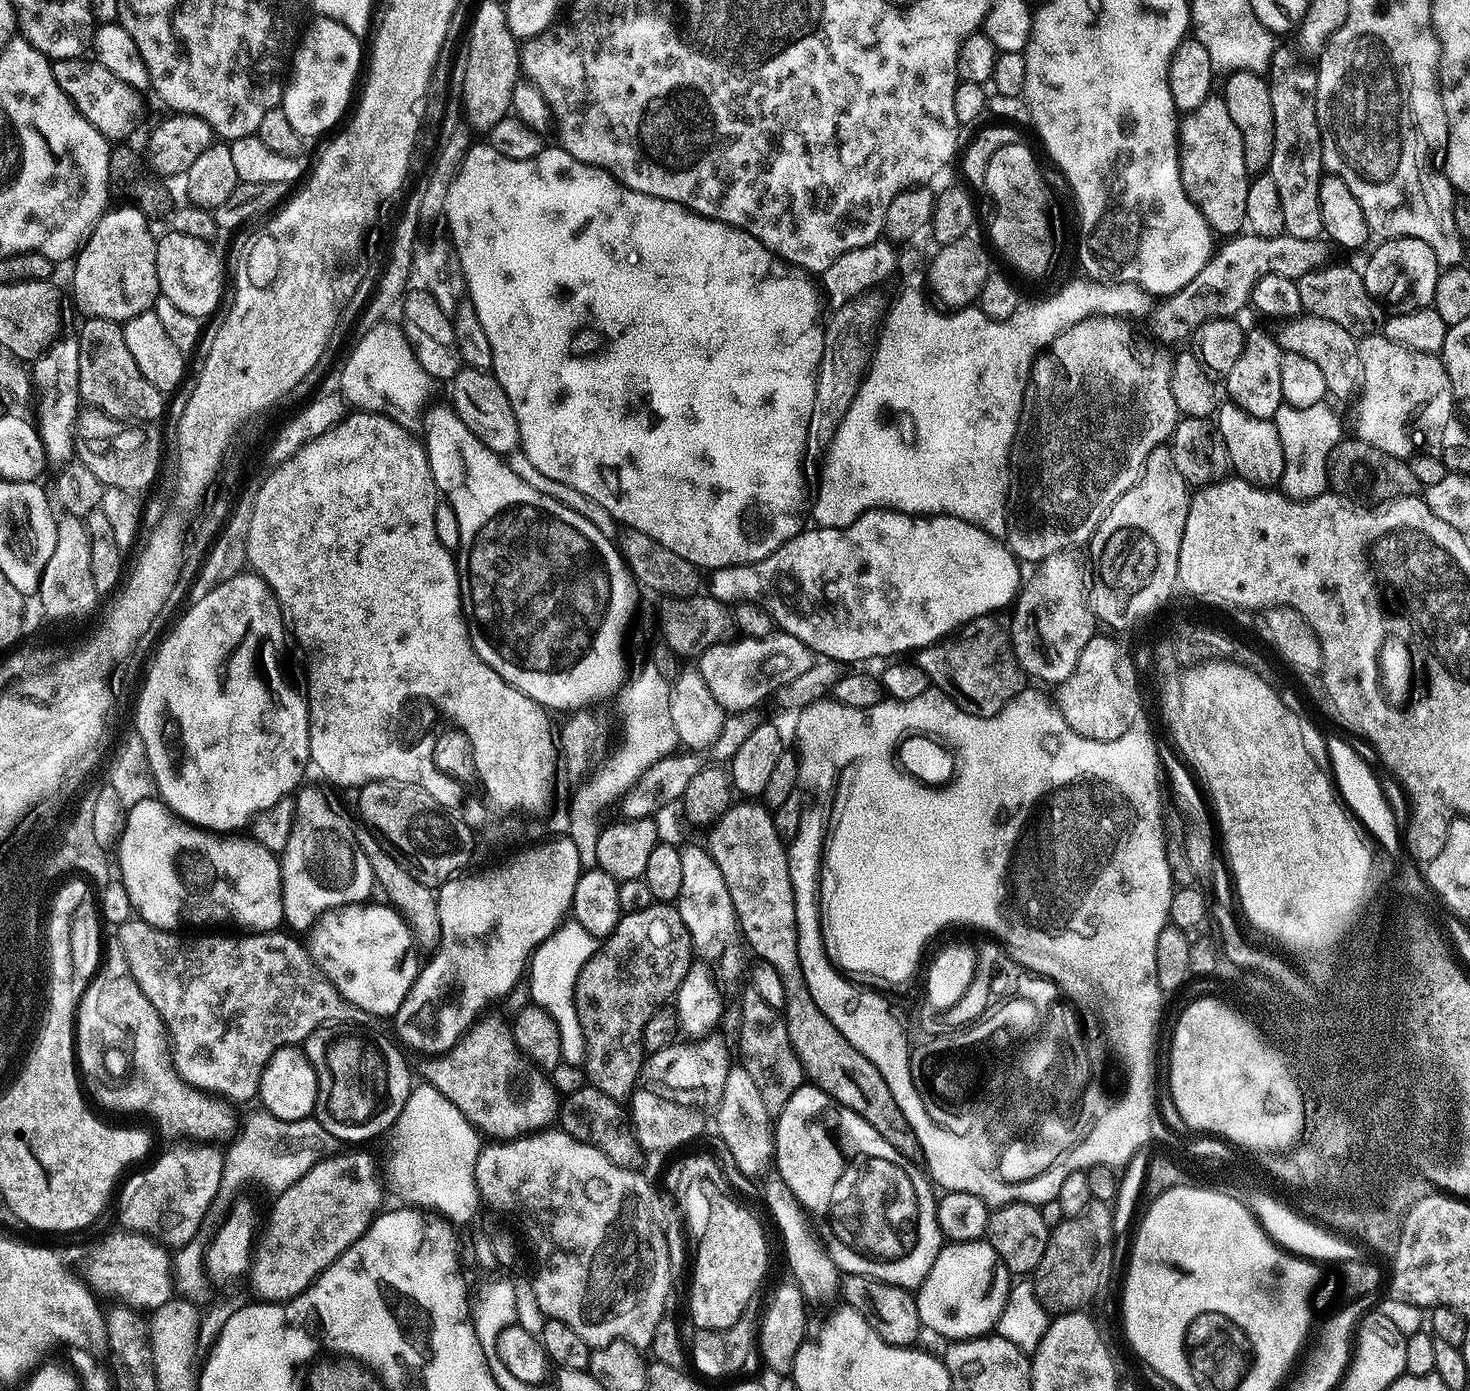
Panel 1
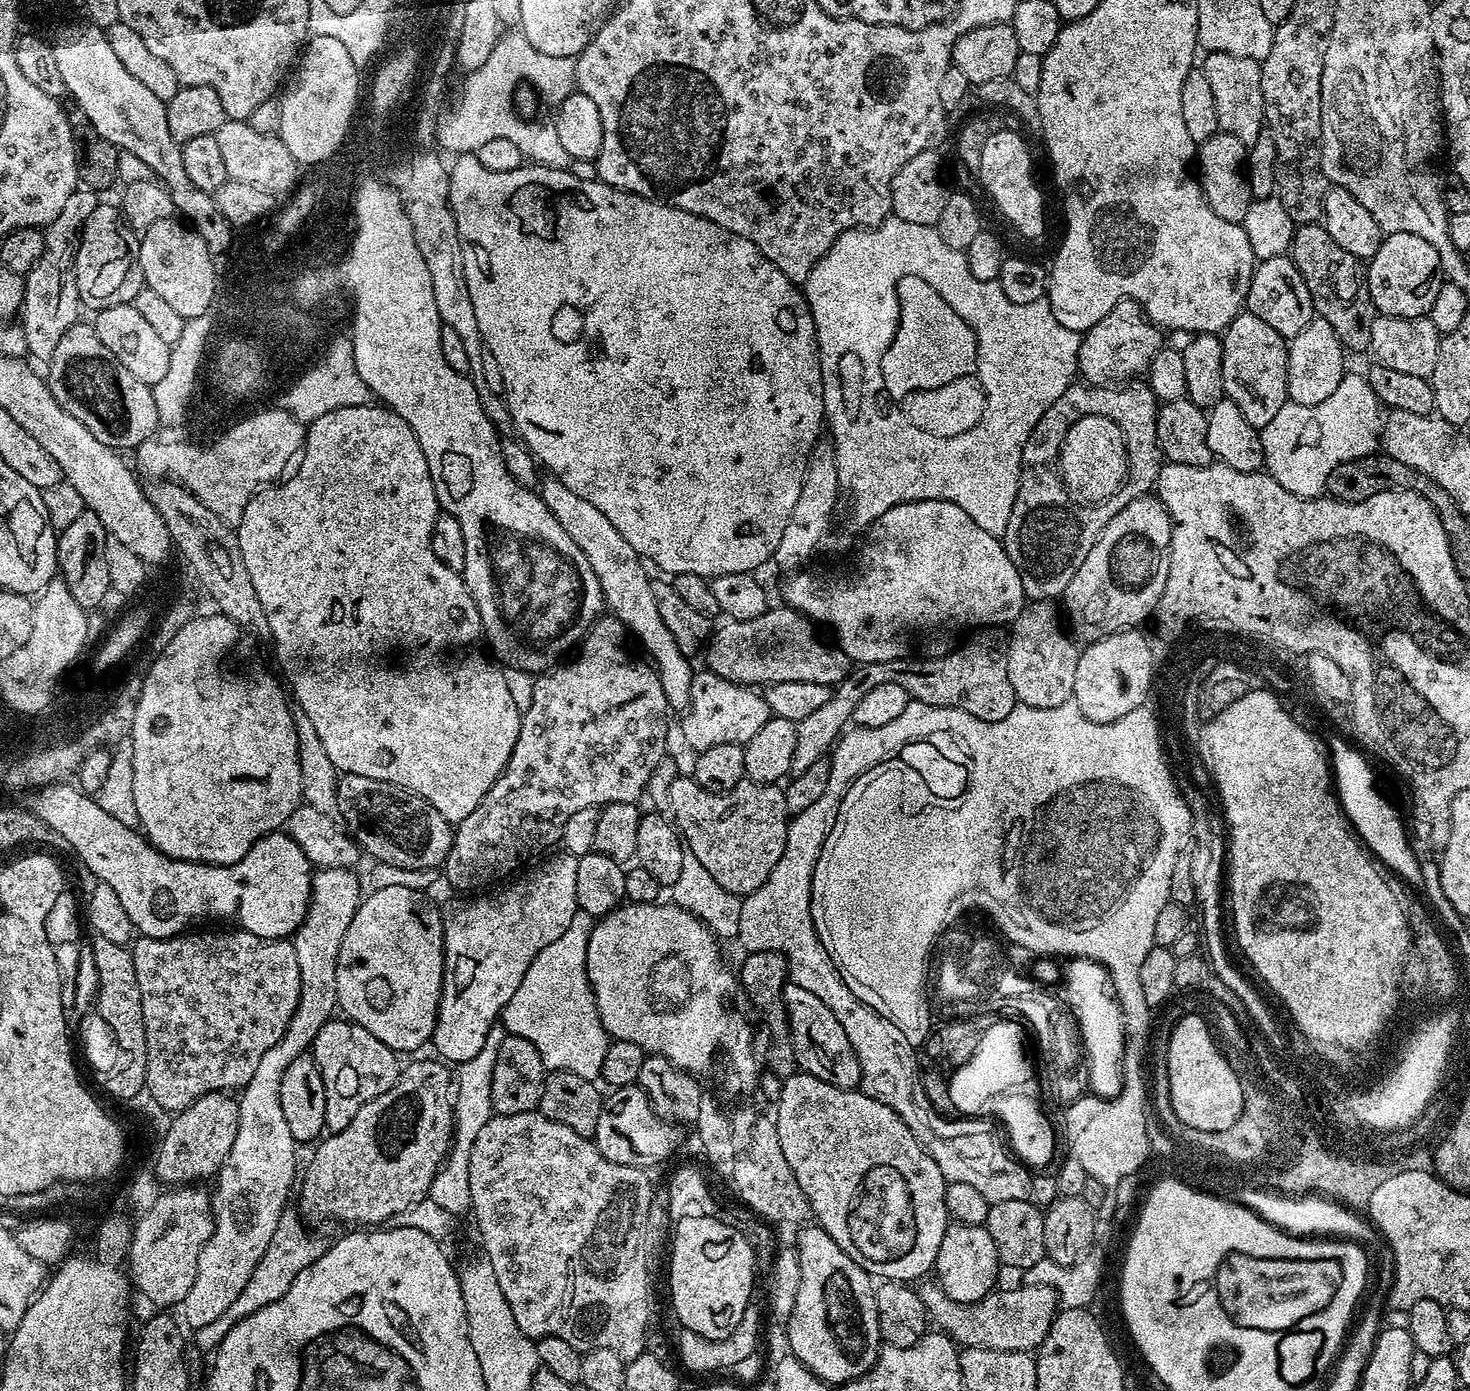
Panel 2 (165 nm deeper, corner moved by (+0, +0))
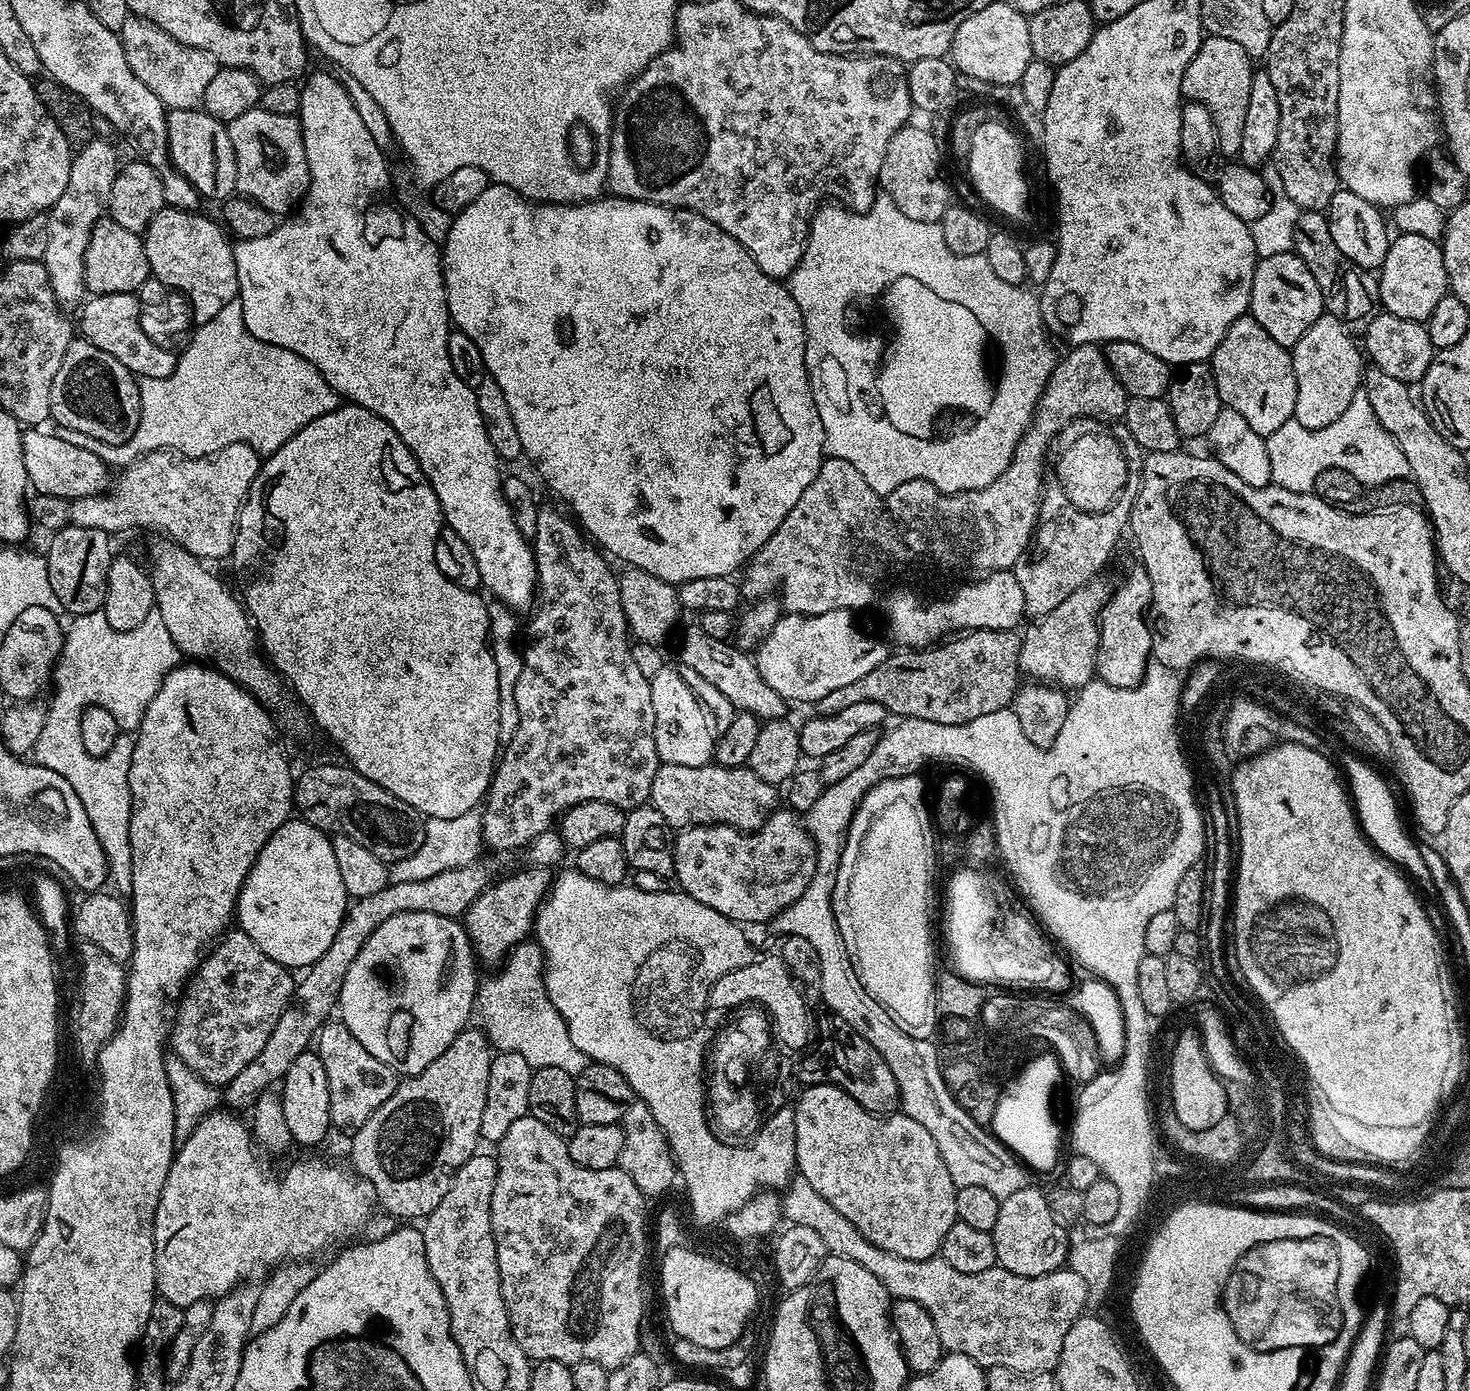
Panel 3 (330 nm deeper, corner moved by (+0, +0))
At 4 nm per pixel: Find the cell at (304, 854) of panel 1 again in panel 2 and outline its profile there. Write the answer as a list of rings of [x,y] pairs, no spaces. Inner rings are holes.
[[[320,868],[312,873],[312,897],[308,903],[306,914],[304,915],[304,923],[296,929],[294,935],[291,937],[294,950],[298,954],[298,966],[300,967],[300,998],[298,1000],[298,1006],[282,1038],[280,1038],[274,1046],[270,1046],[270,1050],[266,1050],[266,1054],[262,1054],[262,1058],[258,1058],[258,1066],[254,1069],[254,1075],[251,1076],[250,1082],[246,1082],[246,1086],[239,1093],[240,1113],[238,1114],[238,1135],[234,1137],[234,1146],[230,1146],[230,1154],[226,1158],[226,1162],[220,1167],[218,1175],[215,1177],[214,1185],[216,1184],[216,1189],[211,1189],[210,1192],[212,1202],[212,1233],[206,1242],[206,1246],[202,1246],[202,1250],[198,1254],[198,1270],[194,1278],[194,1286],[190,1286],[190,1294],[186,1294],[182,1305],[182,1311],[184,1311],[182,1320],[189,1329],[195,1330],[202,1326],[207,1326],[210,1322],[213,1322],[214,1319],[220,1318],[222,1314],[226,1313],[230,1304],[234,1302],[234,1300],[238,1298],[238,1294],[241,1294],[242,1290],[245,1289],[246,1282],[250,1282],[250,1276],[253,1274],[255,1267],[258,1266],[259,1260],[264,1253],[266,1253],[266,1248],[270,1244],[270,1238],[273,1237],[274,1230],[278,1227],[279,1219],[282,1218],[285,1209],[289,1207],[290,1202],[288,1202],[288,1195],[290,1195],[291,1192],[293,1195],[294,1185],[298,1180],[298,1168],[296,1172],[296,1148],[298,1148],[298,1142],[290,1134],[290,1129],[286,1126],[286,1118],[282,1118],[282,1098],[280,1097],[280,1091],[282,1090],[282,1074],[286,1074],[286,1066],[290,1066],[290,1062],[294,1062],[294,1058],[305,1055],[305,1053],[311,1049],[314,1038],[318,1038],[318,1030],[322,1030],[322,1026],[326,1021],[333,1019],[334,1013],[337,1011],[338,950],[342,950],[342,938],[346,938],[346,929],[350,927],[350,922],[356,913],[356,907],[359,906],[362,899],[362,891],[360,892],[362,880],[361,877],[359,880],[355,874],[356,872],[351,868]]]

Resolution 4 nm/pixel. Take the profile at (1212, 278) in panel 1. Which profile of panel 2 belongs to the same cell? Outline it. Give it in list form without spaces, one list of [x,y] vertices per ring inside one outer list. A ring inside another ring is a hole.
[[[1120,300],[1114,310],[1106,314],[1106,318],[1090,326],[1081,335],[1076,359],[1079,375],[1092,386],[1112,386],[1117,382],[1139,377],[1151,364],[1154,354],[1165,347],[1164,336],[1165,333],[1148,319],[1141,305],[1132,300]]]

